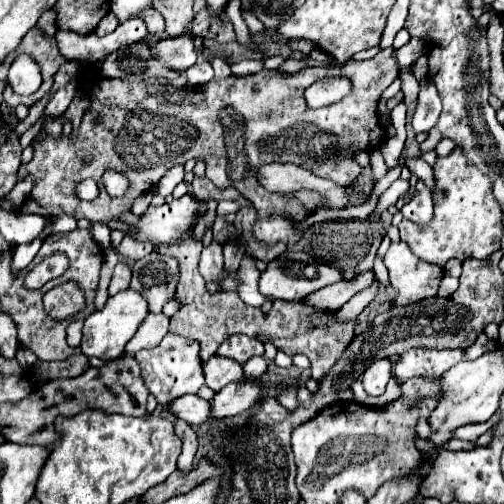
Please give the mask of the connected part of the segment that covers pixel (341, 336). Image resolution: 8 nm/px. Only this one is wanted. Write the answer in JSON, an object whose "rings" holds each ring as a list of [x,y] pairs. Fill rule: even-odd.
{"rings":[[[194,227],[186,231],[186,235],[172,239],[167,245],[158,248],[158,253],[174,257],[180,267],[176,295],[182,303],[182,309],[170,319],[170,331],[186,335],[192,341],[198,341],[202,361],[208,361],[216,353],[216,349],[234,333],[258,337],[260,341],[270,341],[276,349],[284,351],[286,355],[296,353],[306,355],[312,361],[312,377],[320,381],[328,373],[328,369],[336,363],[336,359],[342,355],[342,351],[348,347],[348,341],[352,341],[354,327],[358,321],[356,319],[340,321],[336,317],[336,311],[306,305],[304,301],[280,301],[280,299],[274,301],[272,309],[266,315],[262,313],[260,307],[250,307],[242,303],[242,299],[234,291],[220,291],[212,295],[206,291],[204,279],[198,273],[200,251],[202,241],[194,237]],[[310,317],[314,317],[314,321],[310,321]]]}

